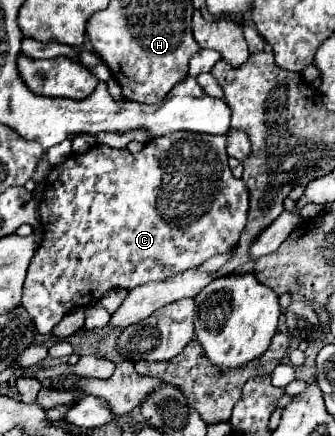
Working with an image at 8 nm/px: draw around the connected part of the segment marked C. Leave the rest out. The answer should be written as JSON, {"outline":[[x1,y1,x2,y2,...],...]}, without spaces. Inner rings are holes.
{"outline":[[178,132,178,134,166,134,162,138,150,140,140,152,132,154,126,148,110,148,104,144,92,146,88,152,74,154,62,164,54,166,46,178,46,188,44,188,44,198,40,202,40,220,42,220,42,232,44,232,44,242,36,250,28,276,24,282,24,292,22,292,22,304,28,310,30,318,34,324,38,324,40,334,50,334,52,328,74,308,84,308,94,302,98,302,104,292,112,288,126,288,132,290,140,284,154,282,154,280,166,280,170,276,176,276,180,272,186,272,190,268,200,266,204,260,208,260,214,254,228,252,236,246,244,226,246,226,246,216,248,216,248,198,250,192,246,190,246,184,238,178,232,176,232,170,228,168,228,154,226,154,226,134,224,136,212,136,212,134,190,134,190,132]]}

